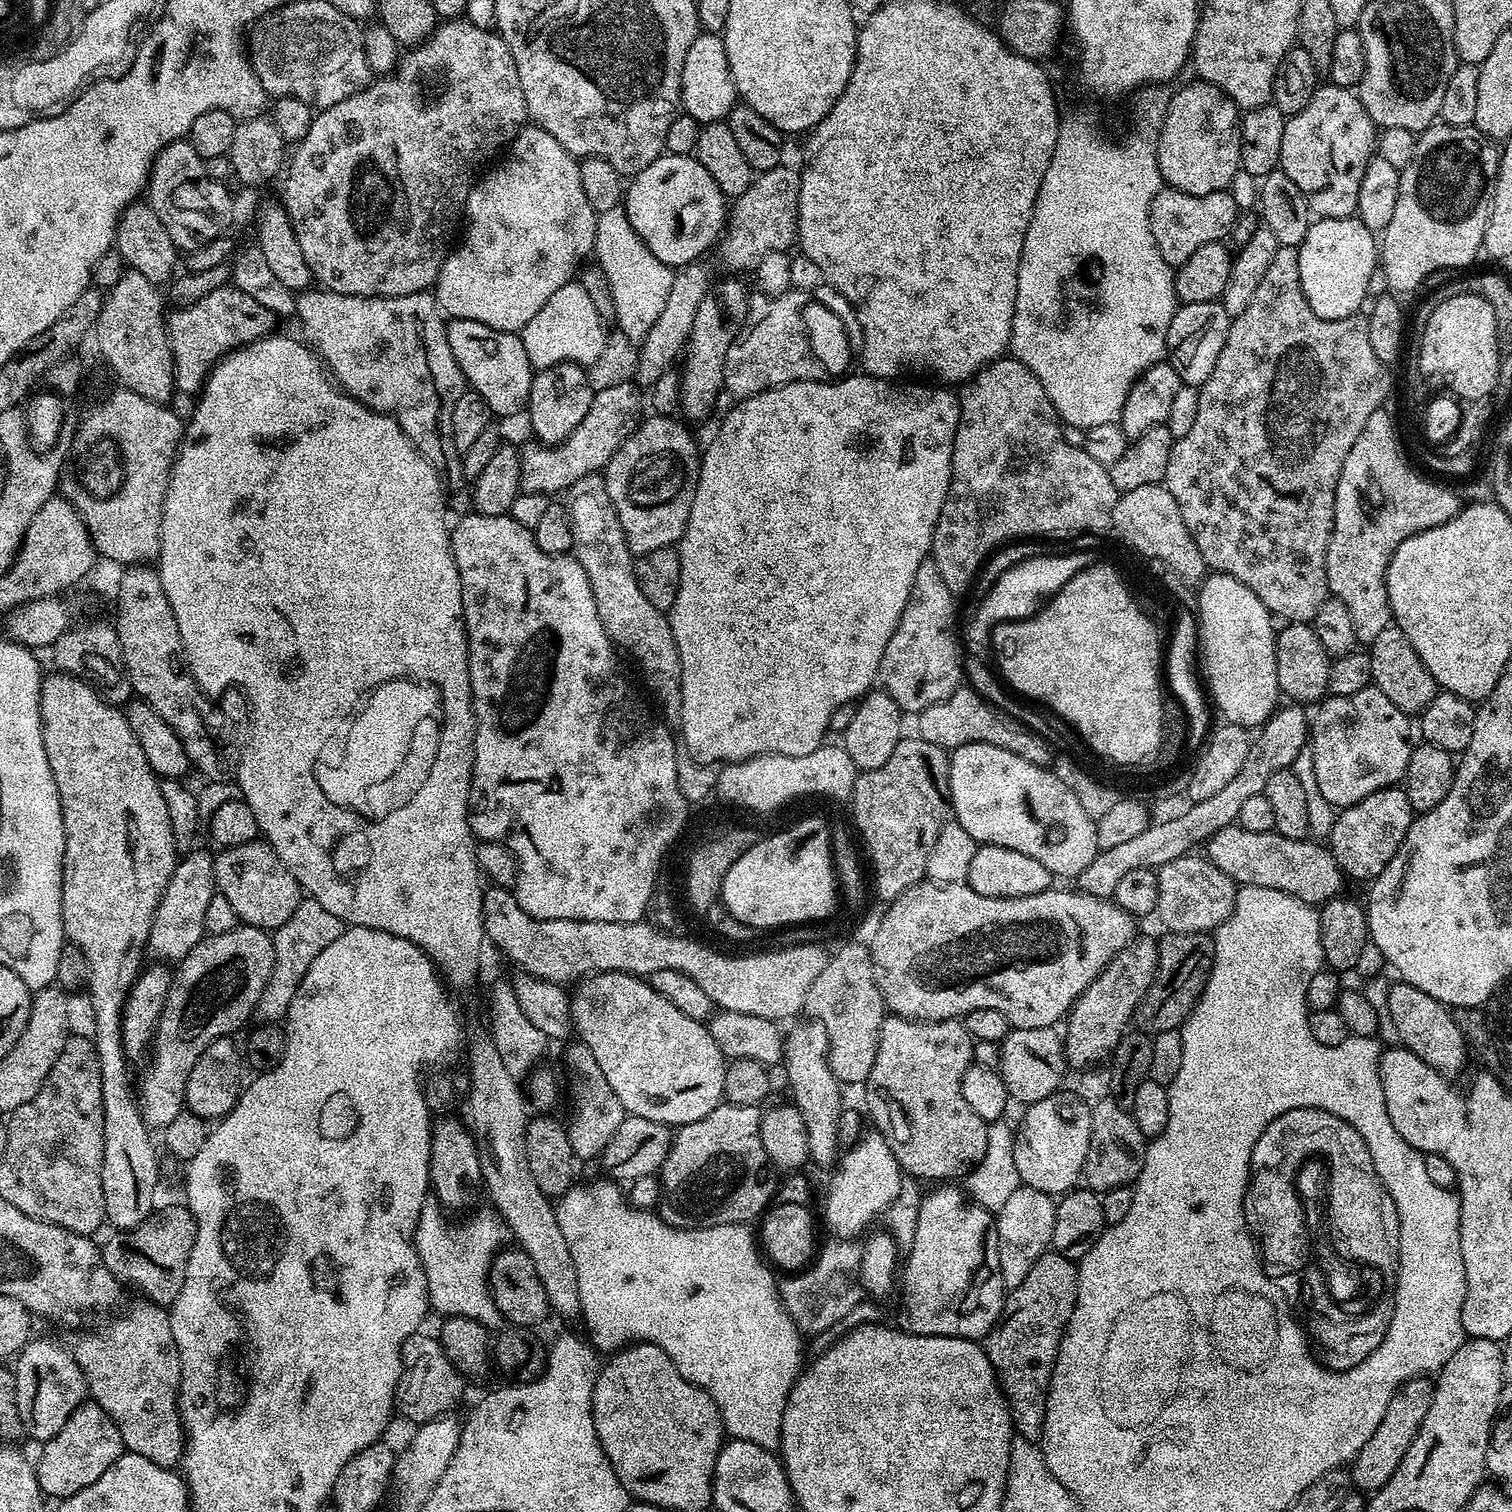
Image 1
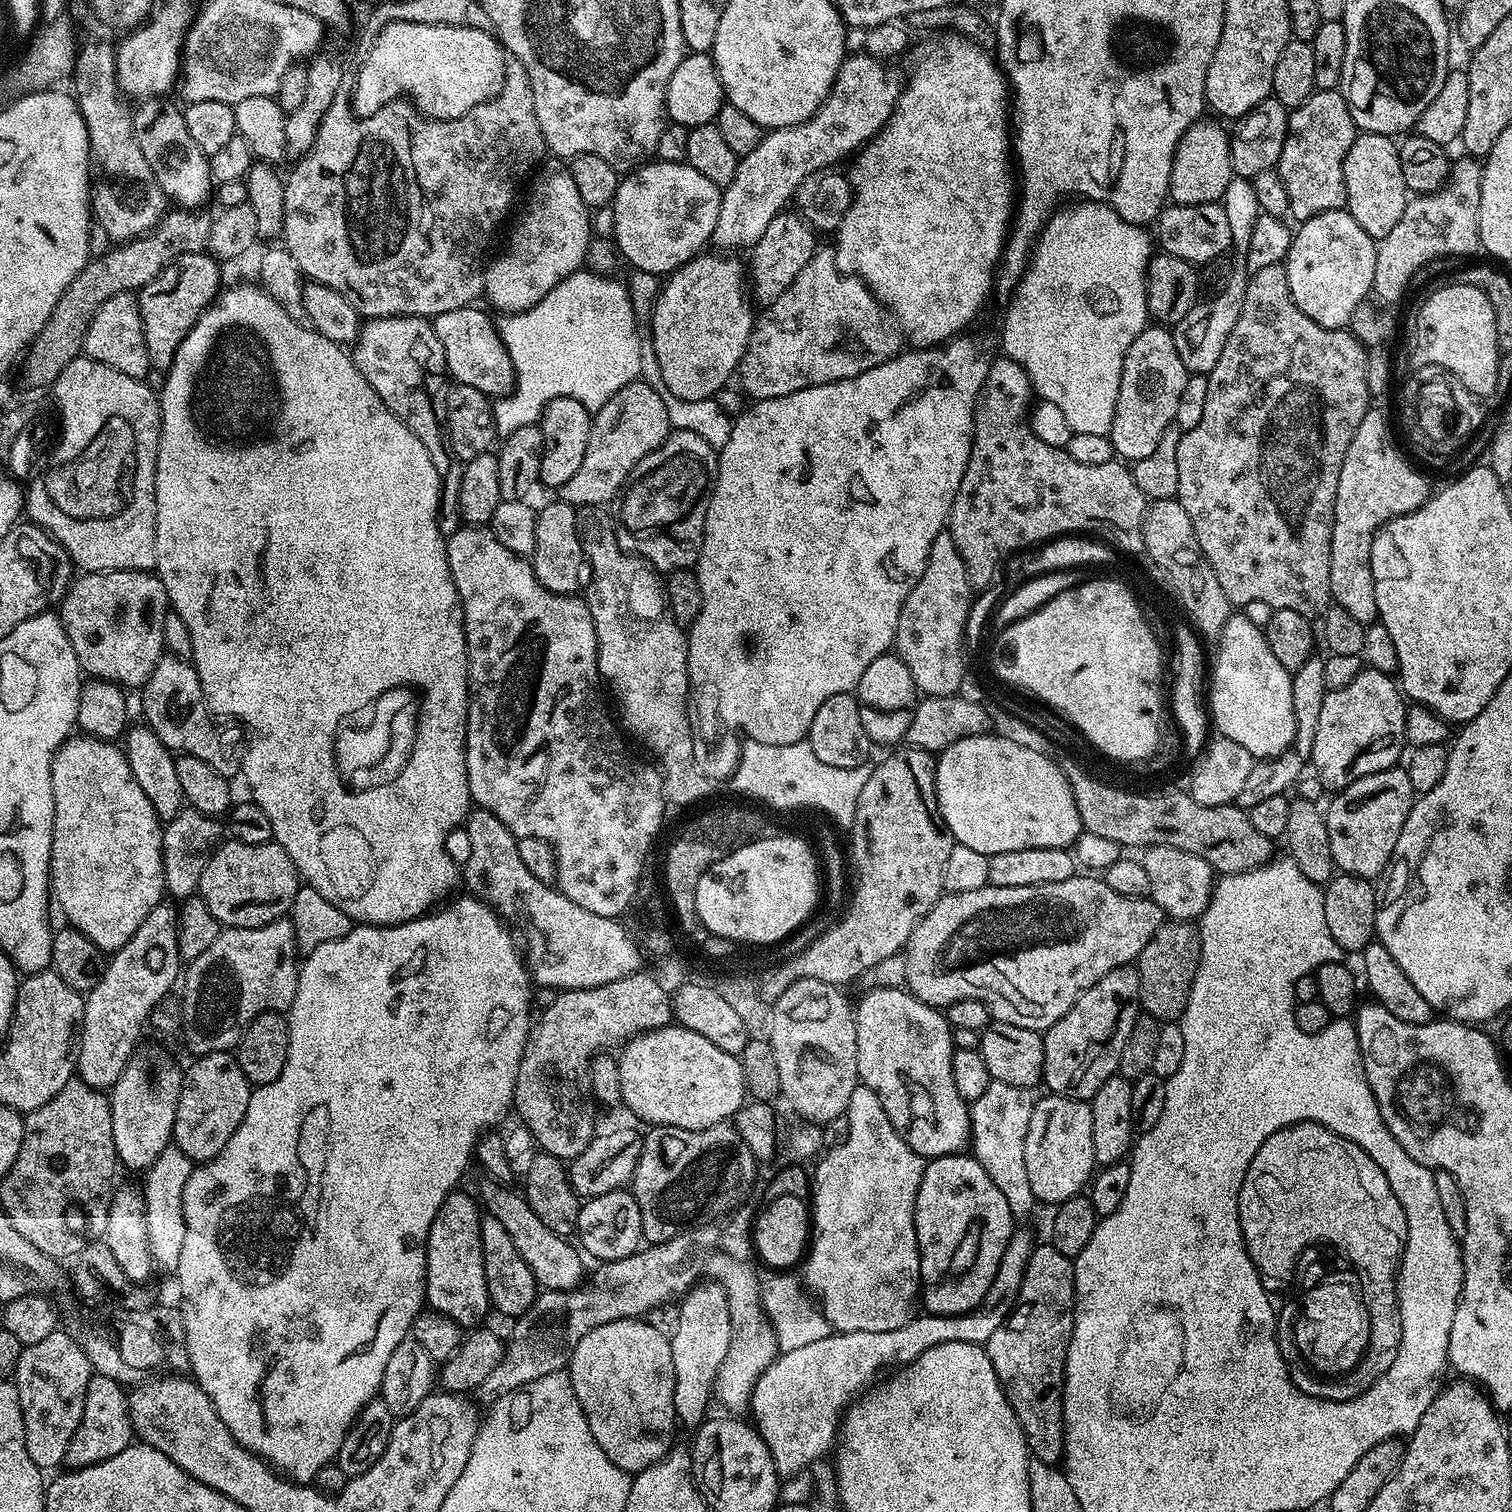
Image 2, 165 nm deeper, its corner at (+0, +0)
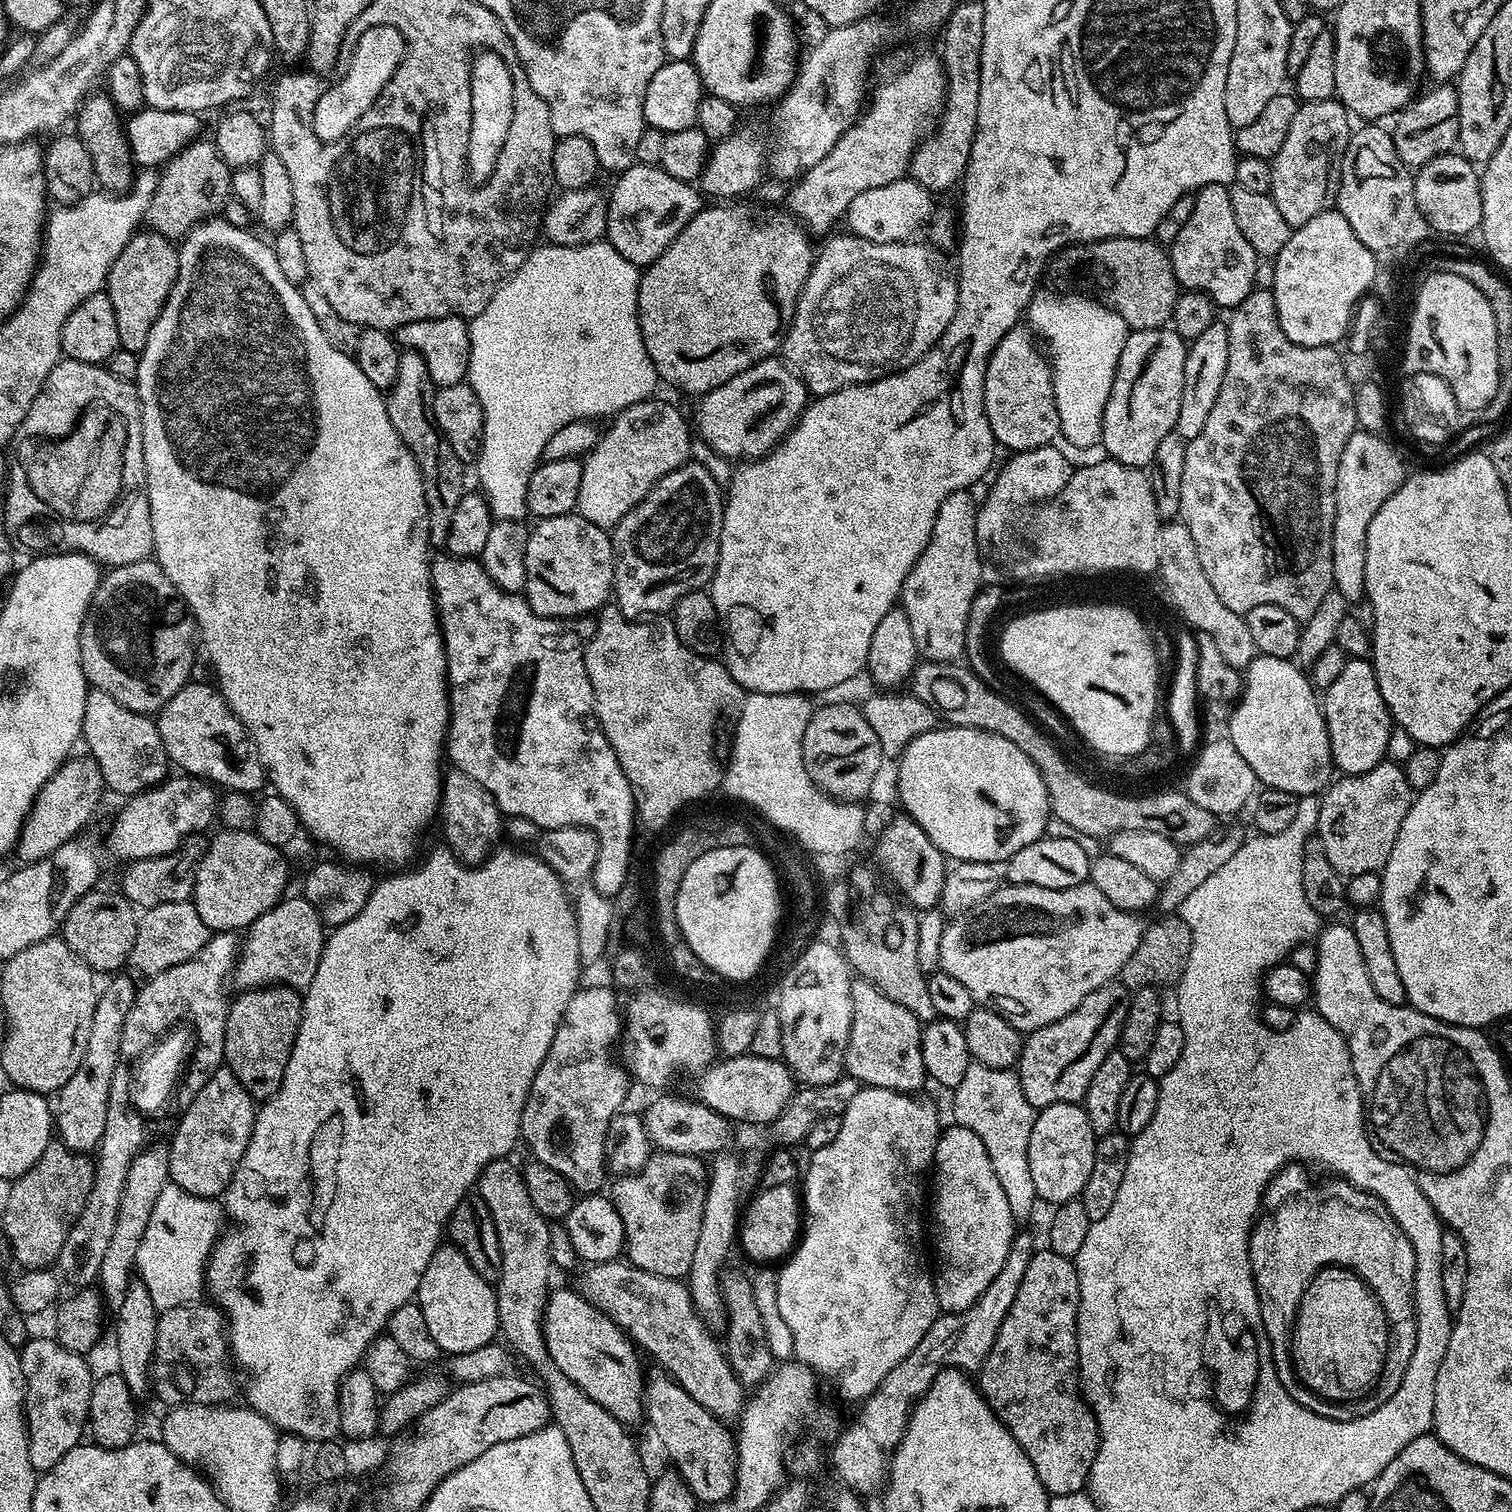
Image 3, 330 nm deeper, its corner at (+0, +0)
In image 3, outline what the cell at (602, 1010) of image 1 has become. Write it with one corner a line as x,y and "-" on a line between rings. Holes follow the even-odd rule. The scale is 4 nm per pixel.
753,1054
720,1058
703,1069
700,1078
699,1103
713,1108
729,1122
740,1120
744,1124
768,1124
779,1118
794,1093
792,1071
780,1058

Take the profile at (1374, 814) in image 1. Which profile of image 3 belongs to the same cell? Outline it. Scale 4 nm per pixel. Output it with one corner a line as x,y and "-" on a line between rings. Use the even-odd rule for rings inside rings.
1391,762
1357,776
1341,775
1339,779
1323,793
1320,801
1318,839
1326,858
1345,878
1380,872
1390,858
1390,850
1394,850
1394,838
1402,830
1402,818
1410,810
1414,789
1406,782
1403,767

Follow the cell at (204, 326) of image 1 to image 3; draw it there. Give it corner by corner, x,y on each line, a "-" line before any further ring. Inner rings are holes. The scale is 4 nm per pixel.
151,230
137,231
126,242
122,254
114,258
114,266
110,266
108,271
108,282
106,291
110,298
110,303
114,305
114,318
118,322
118,338
120,347
139,354
146,346
146,338
149,330
154,326
170,290
175,286
178,278
178,248
171,240
167,240
162,234

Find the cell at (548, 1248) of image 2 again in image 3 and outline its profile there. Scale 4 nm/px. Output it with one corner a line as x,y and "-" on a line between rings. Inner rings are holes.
622,1260
595,1264
587,1270
578,1286
585,1300
611,1317
643,1353
648,1352
707,1412
725,1422
739,1417
746,1399
745,1385
733,1374
719,1341
710,1336
711,1331
697,1314
683,1281
650,1274

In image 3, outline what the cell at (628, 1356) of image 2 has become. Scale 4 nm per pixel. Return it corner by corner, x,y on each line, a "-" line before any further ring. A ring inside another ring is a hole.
560,1288
557,1292
556,1289
549,1291
548,1304
544,1308
544,1338
550,1358
558,1366
558,1370
562,1370
562,1374
566,1374
570,1382
578,1385
585,1396
598,1402
598,1406
605,1408
625,1426
633,1426
639,1420
641,1423
646,1375
640,1369
640,1360
636,1357
637,1347
602,1309
596,1308
577,1291
571,1292
568,1288

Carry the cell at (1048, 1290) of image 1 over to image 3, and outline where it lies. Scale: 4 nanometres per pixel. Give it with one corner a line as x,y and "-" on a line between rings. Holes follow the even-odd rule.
1051,1250
1043,1251
1033,1251
1030,1266
1026,1266
1026,1274
1022,1274
1022,1286
1018,1286
1018,1294
1014,1297
1014,1306
1010,1306
1006,1318
1002,1318
1002,1326
994,1338
994,1346
990,1346
990,1354
984,1359
984,1365
978,1369
978,1387
981,1394
984,1395
984,1401
992,1407
992,1413
1008,1427
1010,1434
1014,1434
1014,1438
1018,1442
1018,1446
1022,1446
1026,1458
1030,1458
1030,1466
1034,1466
1034,1474
1038,1474
1048,1495
1057,1496
1058,1494
1074,1494
1087,1489
1090,1466
1094,1466
1094,1458
1100,1445
1100,1428
1096,1425
1096,1415
1093,1414
1080,1391
1080,1359
1078,1358
1078,1338
1076,1337
1076,1319
1080,1305
1078,1270
1069,1257

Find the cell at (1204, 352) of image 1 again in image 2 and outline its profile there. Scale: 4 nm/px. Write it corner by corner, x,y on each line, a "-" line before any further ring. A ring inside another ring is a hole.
1242,262
1235,263
1223,290
1203,299
1204,302
1202,300
1194,304
1179,323
1173,325
1175,349
1178,350
1178,356
1190,374
1207,375
1217,365
1222,346
1234,328
1238,315
1241,314
1249,275
1248,268

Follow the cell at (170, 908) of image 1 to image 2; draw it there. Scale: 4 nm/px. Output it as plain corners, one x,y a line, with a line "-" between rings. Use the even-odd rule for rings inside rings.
167,902
156,904
150,914
142,918
142,926
134,930
130,942
111,953
109,960
112,961
103,965
99,982
84,996
76,1072
79,1079
85,1080
90,1087
108,1090
114,1082
118,1082
128,1059
141,1043
140,1031
144,1028
144,1019
161,1007
159,1004
163,1002
164,995
175,984
177,987
182,972
176,937
177,919
175,907
171,908

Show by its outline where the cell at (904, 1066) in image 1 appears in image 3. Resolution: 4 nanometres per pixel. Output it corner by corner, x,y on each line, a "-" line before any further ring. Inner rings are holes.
853,979
850,998
852,999
852,1025
848,1045
844,1051
844,1066
847,1075
869,1088
885,1088
909,1094
919,1093
919,1088
926,1084
926,1073
922,1062
922,1038
920,1037
922,1021
914,1014
910,1014
906,1006
898,1006
898,1002
886,998
868,980

